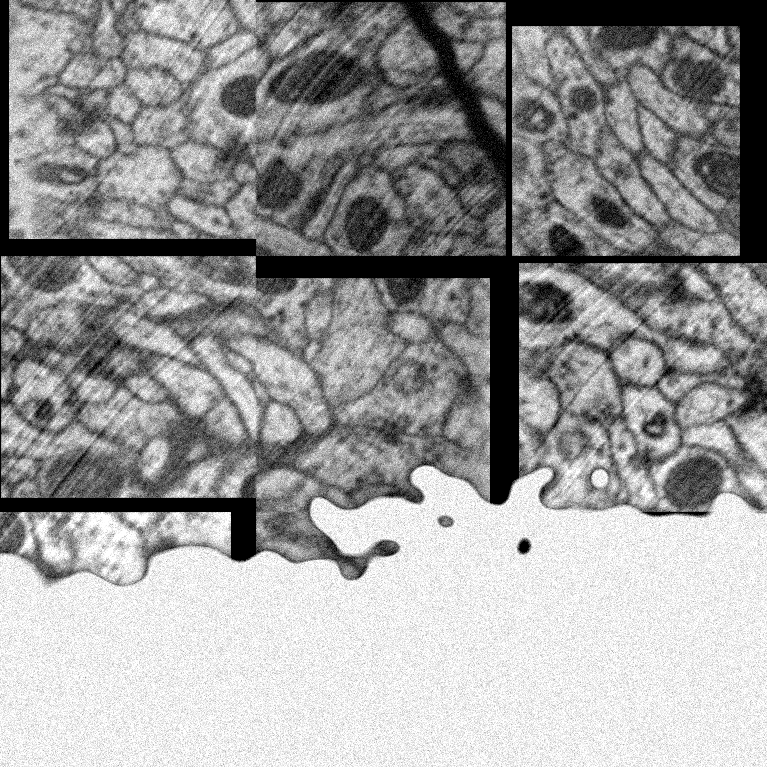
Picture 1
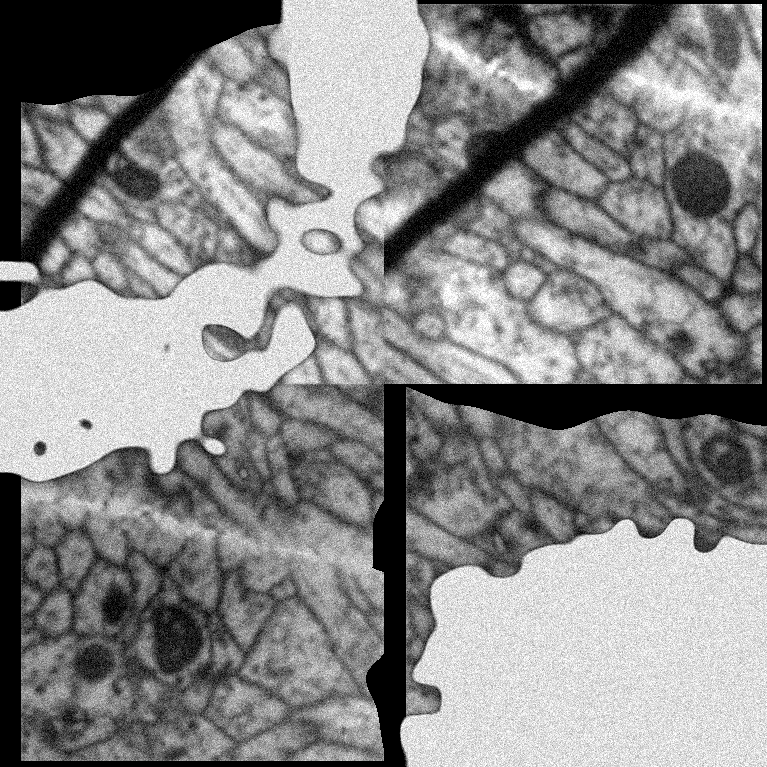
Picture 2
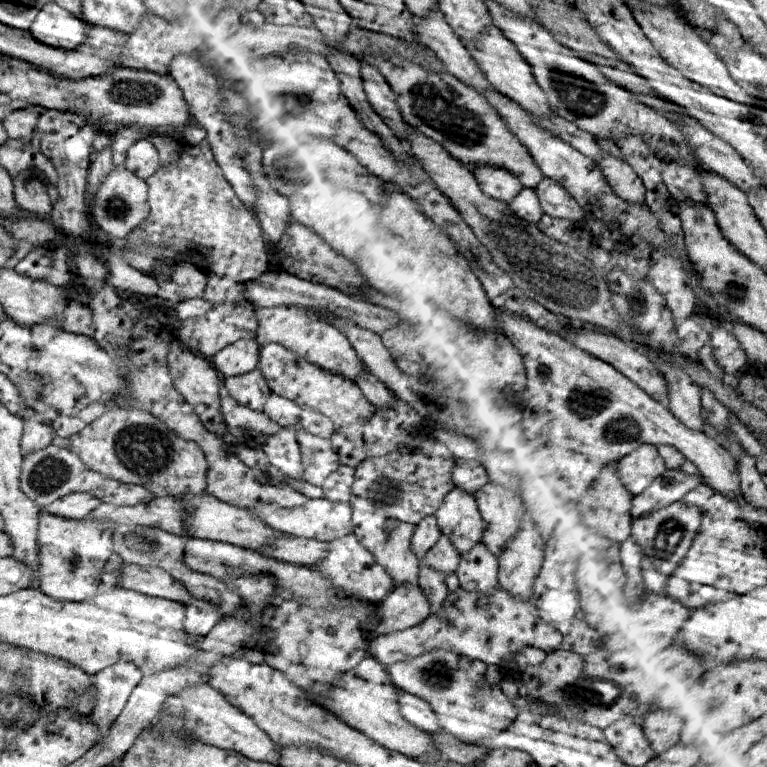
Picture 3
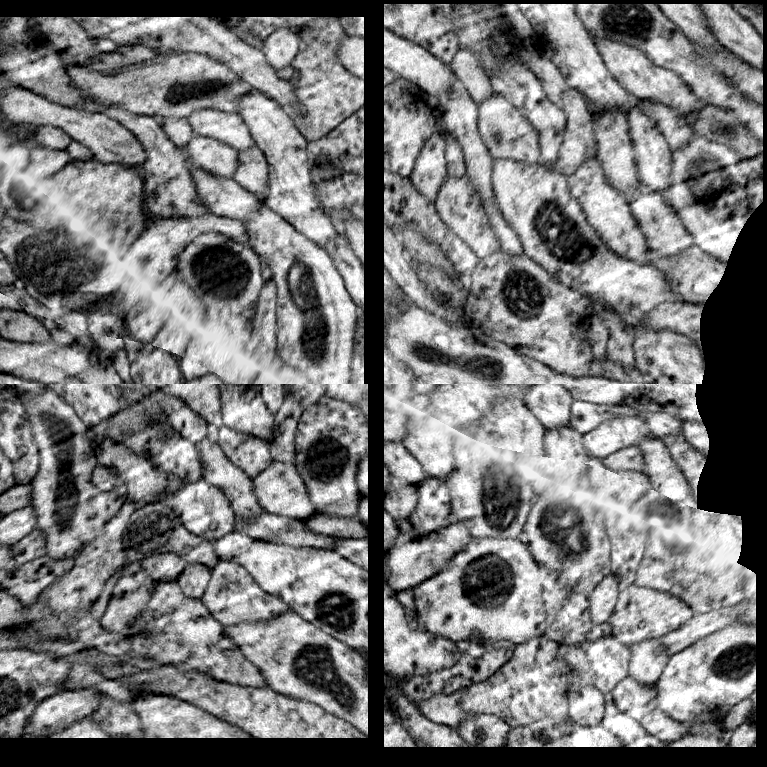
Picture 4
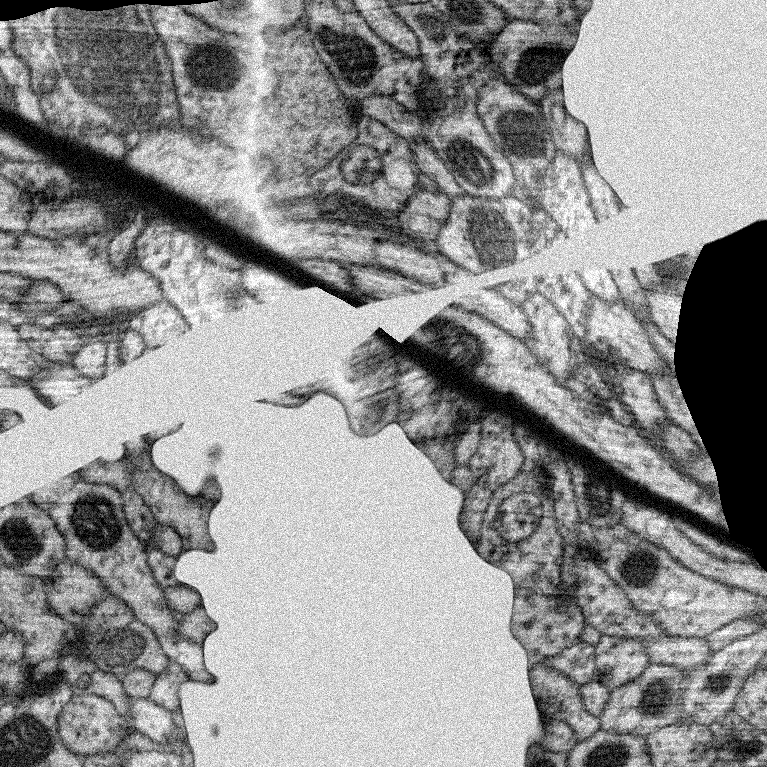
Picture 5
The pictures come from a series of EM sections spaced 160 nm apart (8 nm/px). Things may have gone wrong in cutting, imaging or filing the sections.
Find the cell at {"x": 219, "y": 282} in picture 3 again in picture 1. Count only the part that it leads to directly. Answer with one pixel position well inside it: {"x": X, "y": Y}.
{"x": 135, "y": 425}

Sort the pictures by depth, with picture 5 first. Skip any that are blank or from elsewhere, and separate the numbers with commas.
5, 1, 4, 2, 3

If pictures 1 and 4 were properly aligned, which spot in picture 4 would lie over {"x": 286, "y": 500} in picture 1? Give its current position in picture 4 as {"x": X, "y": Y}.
{"x": 254, "y": 232}

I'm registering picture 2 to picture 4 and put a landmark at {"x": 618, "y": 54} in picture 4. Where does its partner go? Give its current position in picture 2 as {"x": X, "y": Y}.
{"x": 256, "y": 170}

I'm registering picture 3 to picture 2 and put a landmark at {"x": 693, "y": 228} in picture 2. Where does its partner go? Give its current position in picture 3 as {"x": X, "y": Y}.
{"x": 376, "y": 527}

